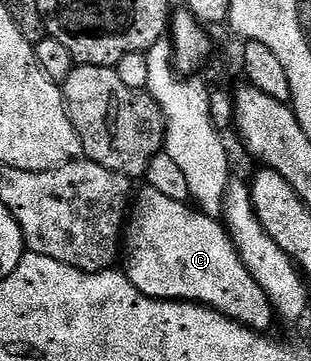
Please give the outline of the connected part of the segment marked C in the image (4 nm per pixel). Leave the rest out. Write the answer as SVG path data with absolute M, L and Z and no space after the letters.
M143 188L140 194L138 191L125 226L125 262L126 258L127 279L145 296L168 302L198 302L256 332L270 331L270 326L277 322L275 307L251 274L250 265L227 233L226 225L203 214L194 205L169 200L169 196L161 196L161 192L150 188Z

